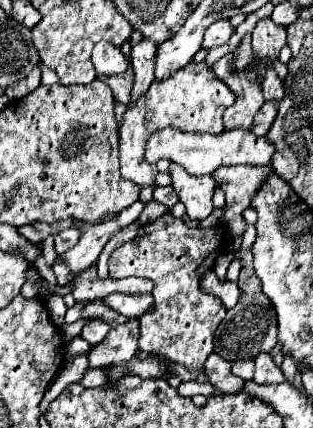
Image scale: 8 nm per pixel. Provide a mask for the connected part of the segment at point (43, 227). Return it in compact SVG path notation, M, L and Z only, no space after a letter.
M35 222L35 224L25 224L25 226L19 226L17 230L21 232L21 236L25 236L27 240L31 242L41 242L45 240L49 234L57 234L65 228L73 228L75 224L83 224L83 222L57 222L57 224L41 224L41 222Z

